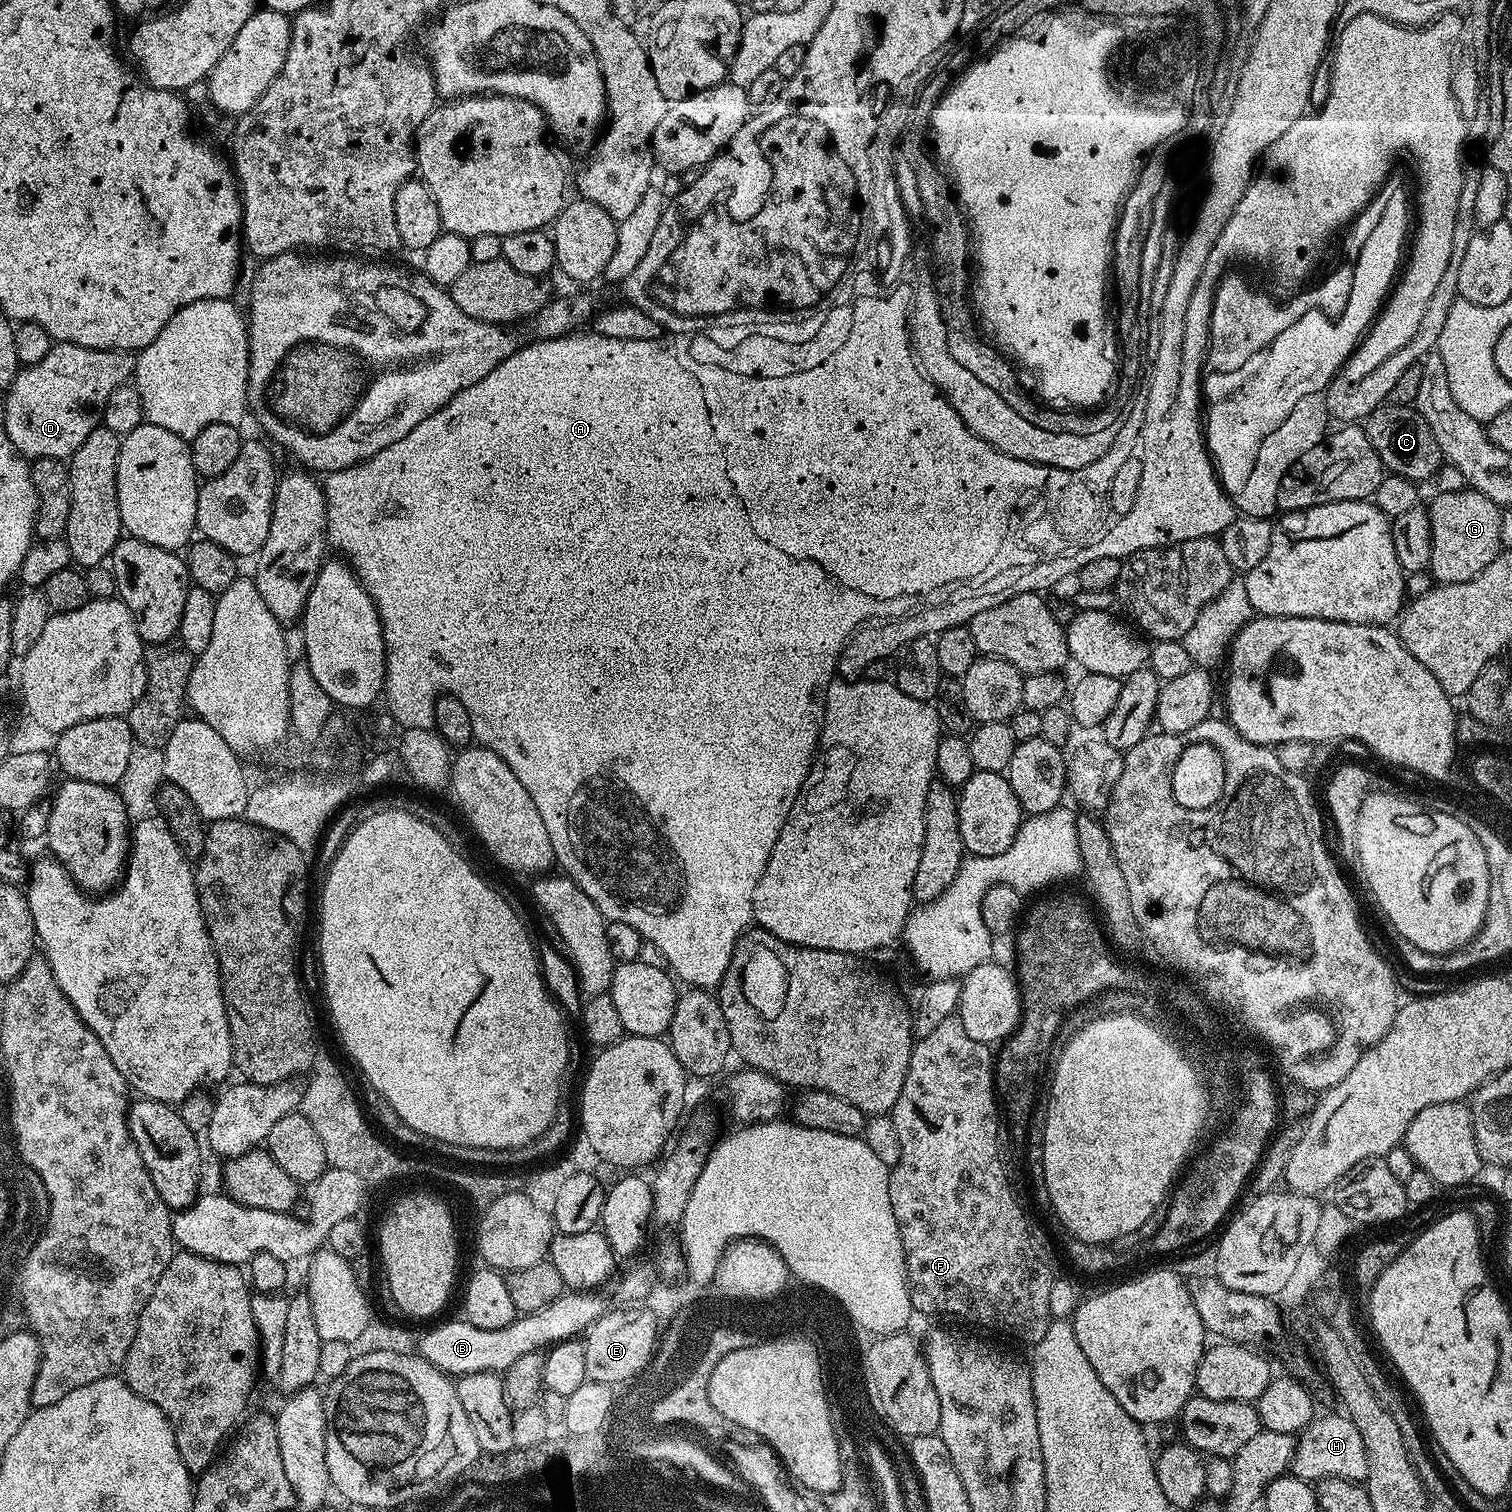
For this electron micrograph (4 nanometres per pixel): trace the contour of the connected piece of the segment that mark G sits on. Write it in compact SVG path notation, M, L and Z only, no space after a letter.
M1463 490L1464 492L1444 492L1432 500L1432 505L1427 505L1426 511L1430 518L1430 534L1432 535L1432 549L1430 550L1430 562L1428 568L1432 573L1432 579L1437 585L1458 584L1470 582L1479 572L1486 570L1490 562L1499 556L1500 546L1500 518L1502 509L1499 504L1486 498L1486 494Z

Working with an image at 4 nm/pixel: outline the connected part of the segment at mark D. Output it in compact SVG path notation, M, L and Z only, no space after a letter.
M53 343L52 349L40 362L34 362L27 366L21 367L16 377L12 379L12 385L3 393L4 396L4 416L2 423L6 426L6 434L10 438L10 442L14 445L17 452L29 461L38 458L54 458L55 460L67 461L78 450L78 446L82 446L82 442L86 442L86 438L90 438L90 434L101 423L101 412L106 402L106 398L110 398L110 394L114 392L120 384L129 383L130 377L134 372L134 360L129 353L126 352L107 352L106 350L94 350L93 348L83 348L77 344Z

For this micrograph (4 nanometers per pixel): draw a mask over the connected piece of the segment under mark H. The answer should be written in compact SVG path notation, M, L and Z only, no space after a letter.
M1347 1415L1324 1416L1313 1419L1312 1423L1299 1433L1296 1441L1296 1453L1290 1467L1291 1475L1299 1480L1315 1482L1325 1480L1328 1476L1346 1478L1357 1482L1367 1481L1368 1463L1366 1462L1366 1446L1362 1446L1362 1434L1358 1434L1358 1426L1349 1420Z

